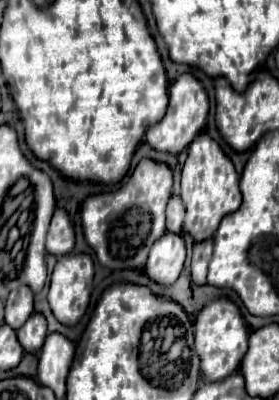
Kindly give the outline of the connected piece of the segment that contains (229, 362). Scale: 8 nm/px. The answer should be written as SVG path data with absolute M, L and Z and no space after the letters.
M225 297L205 305L195 317L195 351L201 359L201 373L207 381L221 381L237 371L243 355L247 353L249 327L245 325L237 305Z

